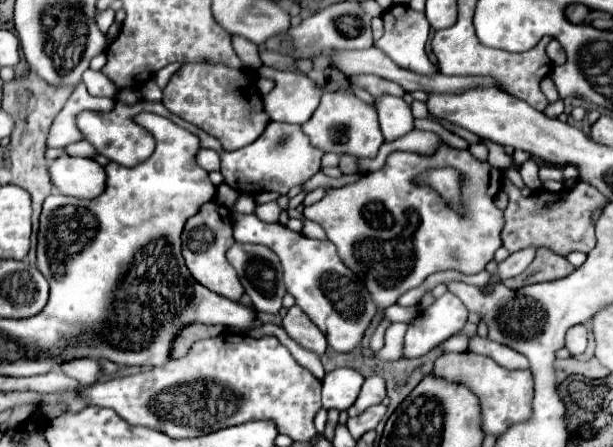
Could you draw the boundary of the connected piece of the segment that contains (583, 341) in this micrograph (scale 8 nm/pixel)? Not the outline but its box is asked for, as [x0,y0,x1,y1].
[565,325,589,357]

